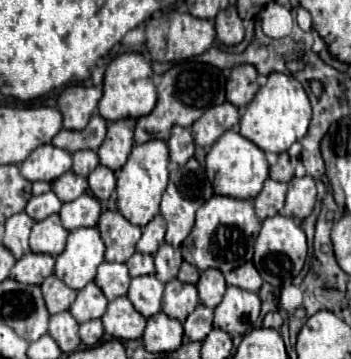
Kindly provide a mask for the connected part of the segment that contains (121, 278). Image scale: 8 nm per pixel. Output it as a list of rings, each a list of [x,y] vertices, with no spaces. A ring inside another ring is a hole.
[[[103,261],[99,265],[99,269],[97,269],[95,283],[105,293],[105,297],[109,301],[113,301],[113,299],[117,299],[121,295],[127,295],[127,289],[129,289],[129,283],[131,283],[127,265],[125,263]]]

